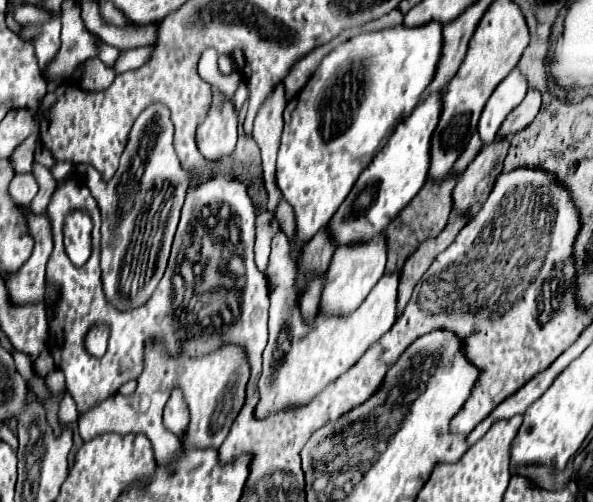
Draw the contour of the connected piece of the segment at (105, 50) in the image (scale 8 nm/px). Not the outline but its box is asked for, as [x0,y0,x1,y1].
[95,36,119,66]

